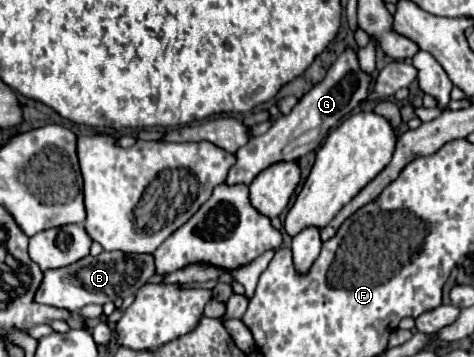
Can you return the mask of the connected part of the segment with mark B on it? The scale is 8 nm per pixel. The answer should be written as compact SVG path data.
M101 252L99 256L85 256L75 264L57 270L45 270L43 282L35 292L35 302L65 308L69 312L79 312L87 304L115 302L117 298L127 298L135 294L153 276L153 256L151 254L123 254L123 252Z

